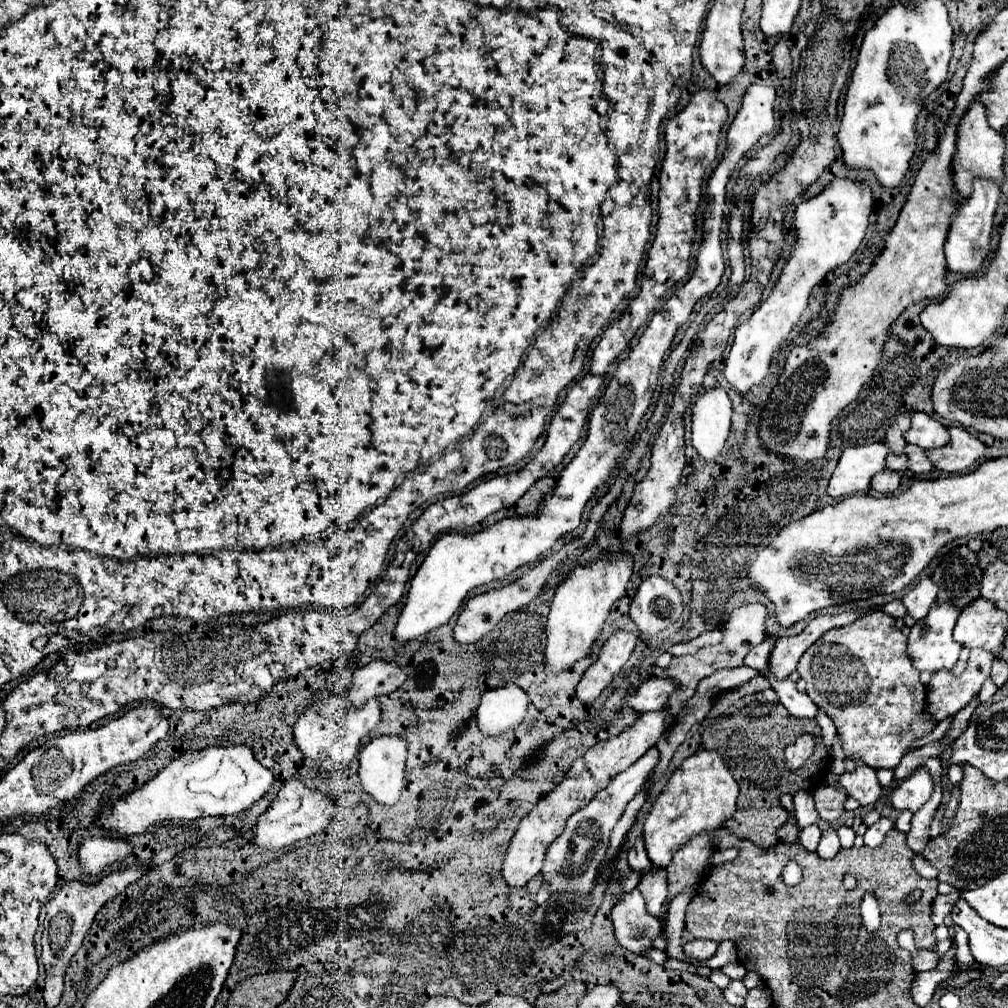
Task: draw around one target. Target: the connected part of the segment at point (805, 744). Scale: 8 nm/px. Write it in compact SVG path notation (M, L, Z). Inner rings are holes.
M803 734L795 742L791 742L785 748L785 764L787 764L787 768L797 770L799 766L803 766L805 760L813 754L813 748L815 748L815 736L811 736L811 734Z

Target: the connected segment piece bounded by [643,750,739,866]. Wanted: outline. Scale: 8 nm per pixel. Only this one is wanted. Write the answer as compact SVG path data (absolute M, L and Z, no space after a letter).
M699 750L697 754L683 760L683 764L673 772L657 800L653 802L651 812L645 818L643 838L649 860L653 866L667 866L671 856L693 836L703 830L715 832L731 814L735 812L735 802L739 794L739 784L723 764L717 752Z

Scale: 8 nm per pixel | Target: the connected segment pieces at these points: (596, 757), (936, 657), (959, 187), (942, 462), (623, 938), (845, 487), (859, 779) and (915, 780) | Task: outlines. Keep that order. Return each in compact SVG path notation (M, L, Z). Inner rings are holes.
M661 710L645 712L631 726L627 726L621 734L617 734L609 740L597 742L593 748L589 748L569 768L565 780L553 792L549 792L545 798L541 798L537 802L537 806L521 820L515 836L509 842L505 862L503 862L503 870L501 870L503 880L507 882L507 886L509 888L523 888L533 876L537 876L541 872L541 860L545 858L545 848L557 836L563 834L567 818L573 812L587 806L589 800L613 780L613 776L617 776L625 768L629 768L629 764L635 764L665 732L667 732L665 712L661 712Z
M933 604L929 614L923 620L917 620L915 626L911 626L911 634L909 634L909 644L907 644L907 654L913 660L913 666L917 670L929 670L929 672L937 672L941 668L951 670L959 658L959 650L961 646L953 640L953 626L959 618L959 610L953 604Z
M973 100L967 106L967 112L957 124L957 146L953 154L951 174L953 174L953 186L961 196L969 196L973 178L995 178L999 184L1003 182L1003 154L1005 154L1005 140L1003 136L993 130L987 122L987 116L983 112L983 104Z
M949 426L949 444L943 448L927 450L927 458L939 472L963 472L973 468L973 464L985 454L985 444L979 442L963 428Z
M639 888L623 894L617 900L611 910L611 922L617 944L635 954L643 954L645 950L653 948L657 932L663 930L661 920L647 912Z
M883 442L845 448L829 480L827 494L831 498L845 498L857 492L867 492L871 478L885 470L885 456L887 448L883 448Z
M853 754L851 760L857 764L855 772L841 774L845 776L845 790L849 796L853 796L861 806L871 806L881 796L881 784L877 782L875 770L869 768L859 754Z
M915 770L891 794L891 806L899 812L903 810L915 812L915 808L921 808L927 802L931 792L933 792L933 780L931 780L929 772L927 770Z

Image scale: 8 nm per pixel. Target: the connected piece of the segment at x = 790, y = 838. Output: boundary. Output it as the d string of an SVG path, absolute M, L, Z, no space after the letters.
M789 814L789 820L781 828L777 828L777 838L783 844L795 844L797 842L797 834L799 834L799 828L797 828L795 816Z

